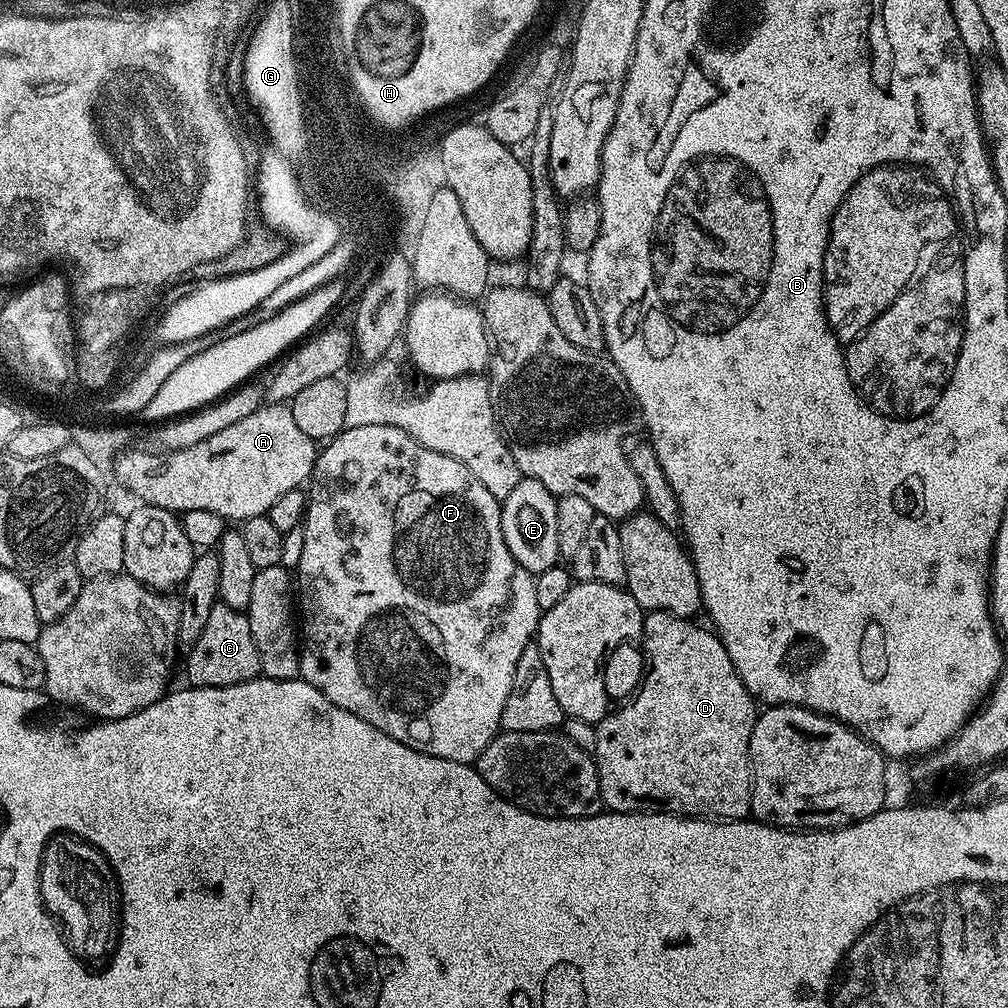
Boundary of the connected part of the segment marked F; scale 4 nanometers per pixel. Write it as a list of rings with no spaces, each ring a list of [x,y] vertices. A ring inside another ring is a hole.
[[[392,424],[345,428],[327,441],[319,449],[306,495],[308,511],[302,523],[302,558],[294,570],[298,577],[298,608],[304,611],[300,676],[310,686],[322,690],[334,706],[358,714],[358,718],[370,722],[370,726],[382,730],[382,734],[428,756],[472,764],[501,731],[502,706],[506,706],[506,698],[510,698],[518,658],[522,658],[522,650],[533,643],[542,615],[538,597],[534,595],[534,576],[515,561],[503,540],[501,501],[496,500],[494,494],[490,494],[490,490],[486,490],[486,486],[458,462],[458,458],[422,446]]]

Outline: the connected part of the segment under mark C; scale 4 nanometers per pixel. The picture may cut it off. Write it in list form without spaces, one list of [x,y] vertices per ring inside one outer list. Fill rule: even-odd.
[[[219,602],[213,606],[205,630],[186,656],[187,683],[196,690],[234,686],[247,680],[255,680],[261,675],[258,650],[254,646],[254,634],[250,630],[247,615]]]

